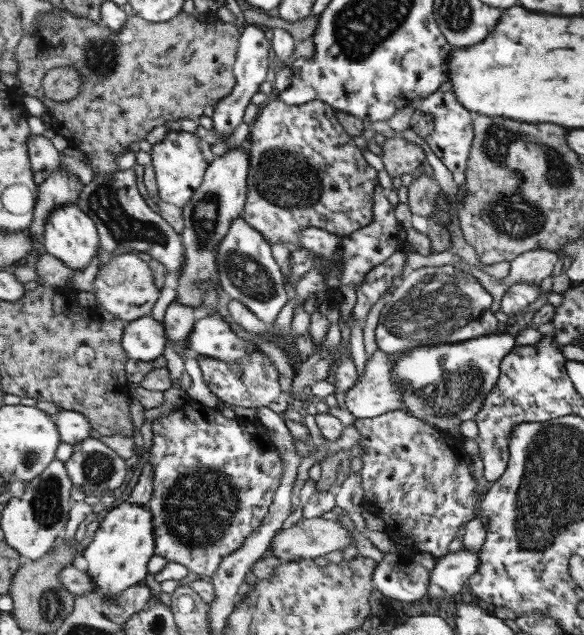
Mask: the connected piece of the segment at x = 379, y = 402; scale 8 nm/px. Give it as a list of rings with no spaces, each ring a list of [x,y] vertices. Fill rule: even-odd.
[[[381,349],[370,357],[365,366],[364,376],[345,393],[346,409],[355,418],[375,418],[391,411],[404,409],[402,395],[406,387],[410,386],[410,381],[400,381],[400,383],[392,381],[392,367],[395,366],[396,359],[396,355],[385,353]]]

